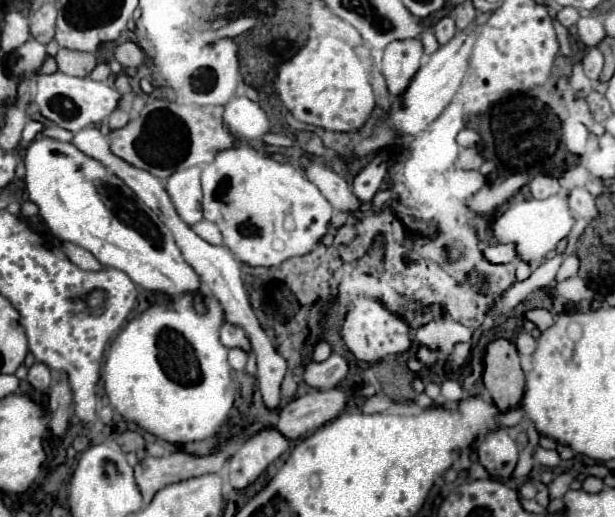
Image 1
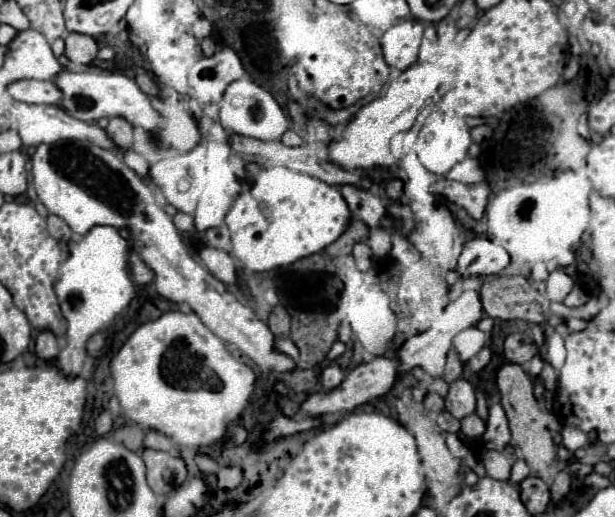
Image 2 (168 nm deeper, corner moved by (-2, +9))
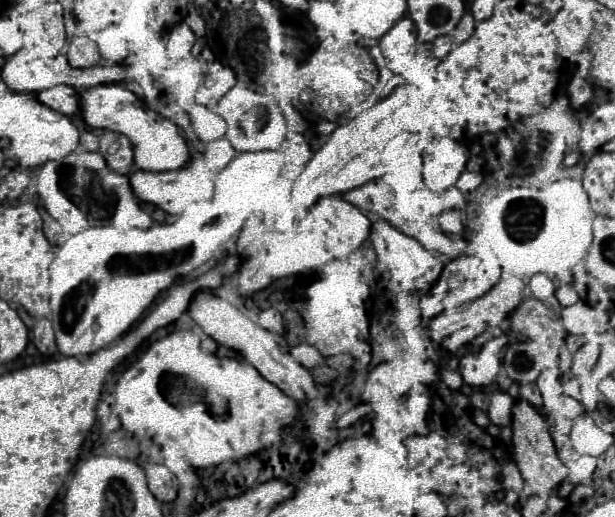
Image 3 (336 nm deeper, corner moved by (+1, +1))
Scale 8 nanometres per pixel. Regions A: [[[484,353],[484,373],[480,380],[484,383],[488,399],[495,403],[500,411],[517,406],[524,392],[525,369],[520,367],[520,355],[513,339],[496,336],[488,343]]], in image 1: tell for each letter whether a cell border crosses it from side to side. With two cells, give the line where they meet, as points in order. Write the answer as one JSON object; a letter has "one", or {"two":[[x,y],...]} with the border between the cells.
{"A":"one"}

